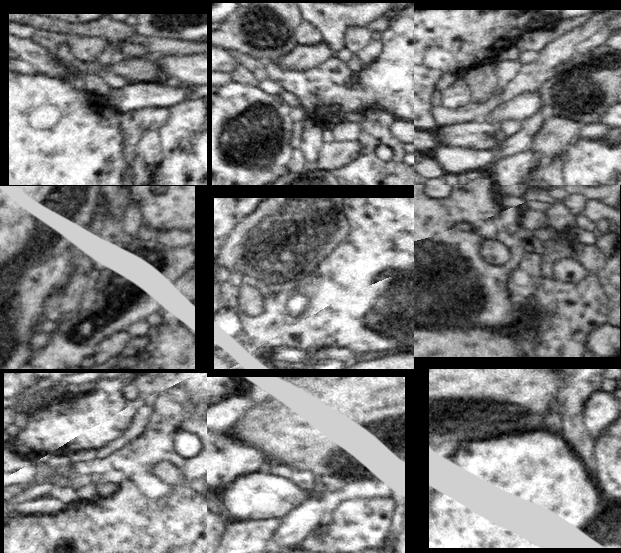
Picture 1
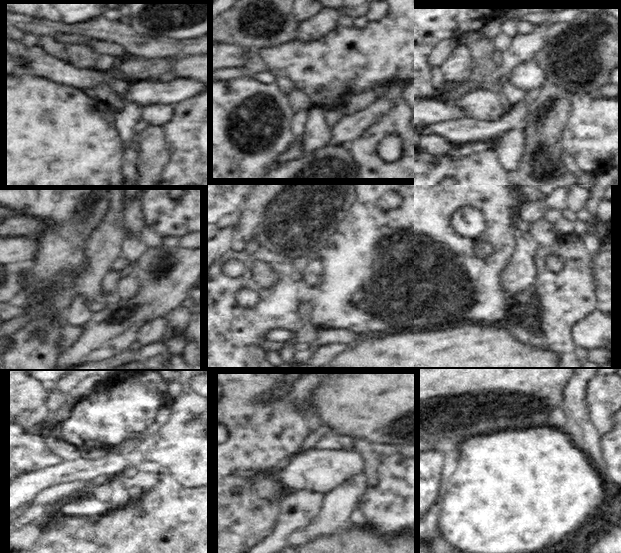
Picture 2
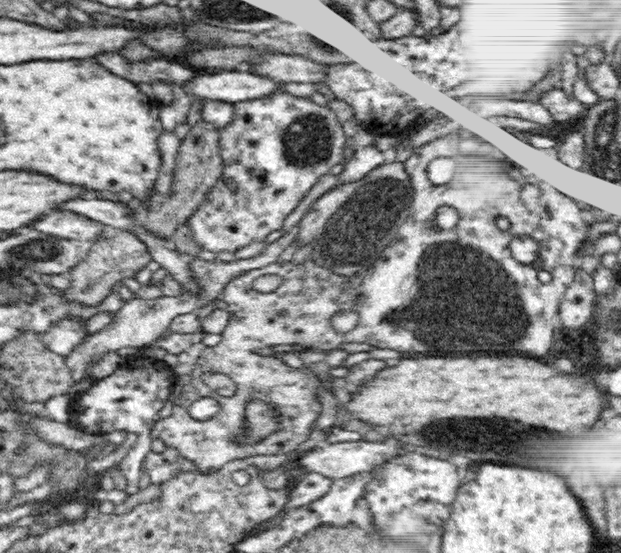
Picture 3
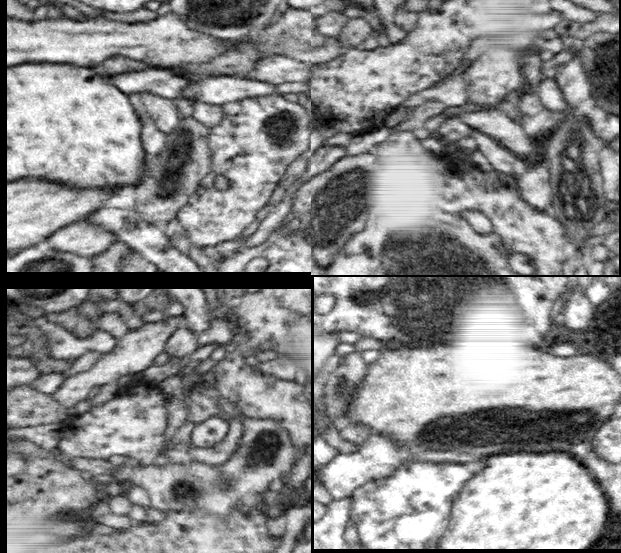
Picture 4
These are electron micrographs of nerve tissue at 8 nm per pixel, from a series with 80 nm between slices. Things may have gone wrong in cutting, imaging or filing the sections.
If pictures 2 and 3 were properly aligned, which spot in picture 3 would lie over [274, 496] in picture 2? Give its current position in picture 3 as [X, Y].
[279, 481]

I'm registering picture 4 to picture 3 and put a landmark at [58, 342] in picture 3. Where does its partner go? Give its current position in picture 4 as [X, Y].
[49, 379]

